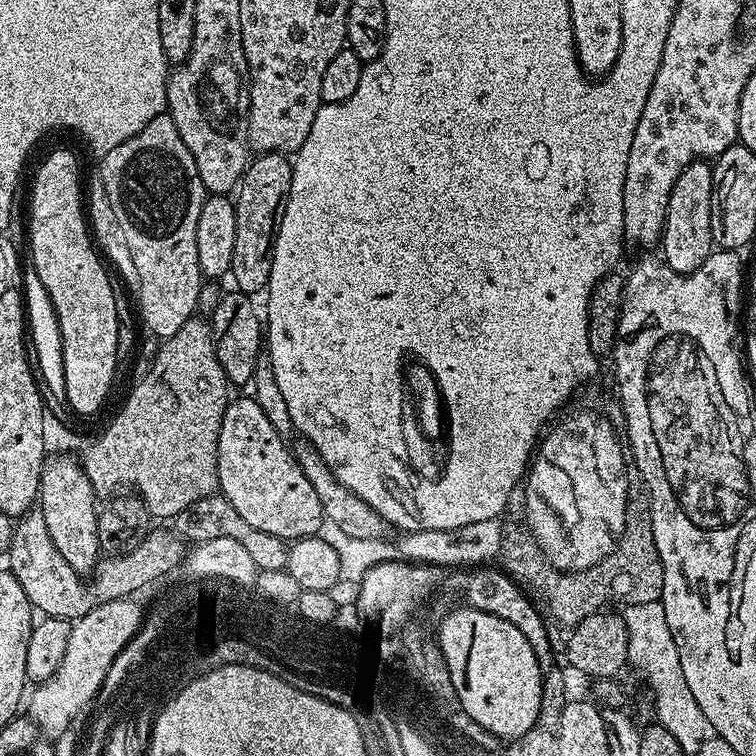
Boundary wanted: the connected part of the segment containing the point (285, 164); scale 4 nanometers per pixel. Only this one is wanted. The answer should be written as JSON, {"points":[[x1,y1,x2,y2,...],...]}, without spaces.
{"points":[[279,152,257,155,244,169,244,178,234,196,238,227,234,234,234,258,230,276,236,279,235,287,245,294,263,293,267,289,272,247,276,244,276,232,280,229,282,214,290,198,291,181,292,160]]}

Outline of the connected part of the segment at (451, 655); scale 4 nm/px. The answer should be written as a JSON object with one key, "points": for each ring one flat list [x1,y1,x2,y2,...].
{"points":[[461,606,461,608,454,609,453,612,441,622,438,645,441,654,444,655,445,663,449,668,449,674,450,678,453,680,454,690,457,691,458,698,461,700,462,710,464,710,466,714,478,724,478,726,484,727,486,731,496,736,500,742,519,740,522,734,526,734,530,731,535,724,535,720,539,716,539,707,542,706,544,675,540,672,538,658,534,656,534,651,531,650,530,642,526,642,525,636,523,636,516,627,512,626,510,622,502,622,502,618,494,618,494,614,486,614,477,608]]}

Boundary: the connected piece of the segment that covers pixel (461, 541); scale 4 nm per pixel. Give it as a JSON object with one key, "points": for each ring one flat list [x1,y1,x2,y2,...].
{"points":[[499,519,486,522,470,522,470,526,462,526,454,530,418,530,417,532,405,532,397,535,395,555,409,564,426,564,437,569,460,568,456,570,468,570,473,566,484,566,495,561,501,555,501,544,504,541,504,526]]}

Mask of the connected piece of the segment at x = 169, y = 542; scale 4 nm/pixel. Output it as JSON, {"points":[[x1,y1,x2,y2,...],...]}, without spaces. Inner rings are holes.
{"points":[[38,510,24,513,15,524,16,529,8,540,7,567,22,584,26,597,37,613,44,612,40,614,69,622,80,620,90,610,94,610,96,604,105,604,123,596,133,595,137,591,135,588,142,587,144,582,155,581,159,569,179,569,186,555,185,545,175,531,152,530,142,543,134,546,134,550,122,556,105,555,91,573,92,584,83,584,80,581,83,580,81,573,75,572,70,562,66,562,62,554,58,554,58,546,54,546,48,536,46,518,42,518]]}

